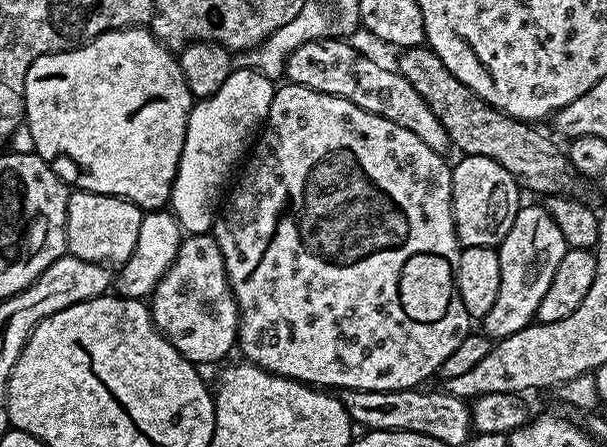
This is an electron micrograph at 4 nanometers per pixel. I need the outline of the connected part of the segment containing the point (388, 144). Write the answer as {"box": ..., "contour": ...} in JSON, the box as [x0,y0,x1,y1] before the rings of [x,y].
{"box":[213,84,473,391],"contour":[[[280,84],[273,95],[267,120],[234,182],[235,190],[233,185],[226,194],[213,226],[213,236],[221,247],[227,278],[239,304],[238,352],[243,352],[242,356],[251,364],[276,373],[278,377],[292,377],[295,381],[331,391],[401,391],[430,382],[427,380],[438,374],[441,363],[461,347],[473,329],[473,319],[465,311],[465,303],[461,303],[455,286],[452,262],[443,258],[458,258],[461,248],[451,210],[452,166],[443,160],[440,154],[429,151],[413,131],[405,131],[405,127],[381,119],[381,115],[366,113],[348,99],[321,94],[305,86]]]}

